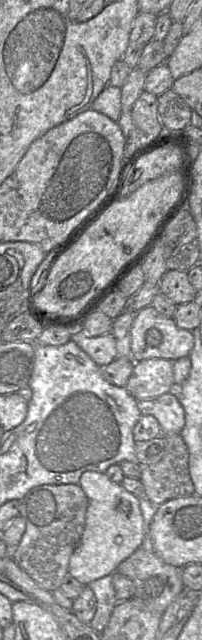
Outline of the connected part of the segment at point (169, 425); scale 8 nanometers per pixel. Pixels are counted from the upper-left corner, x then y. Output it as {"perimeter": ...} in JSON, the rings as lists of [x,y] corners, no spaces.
{"perimeter":[[[174,392],[160,397],[138,401],[142,415],[155,417],[162,435],[180,434],[185,425],[185,411]]]}

